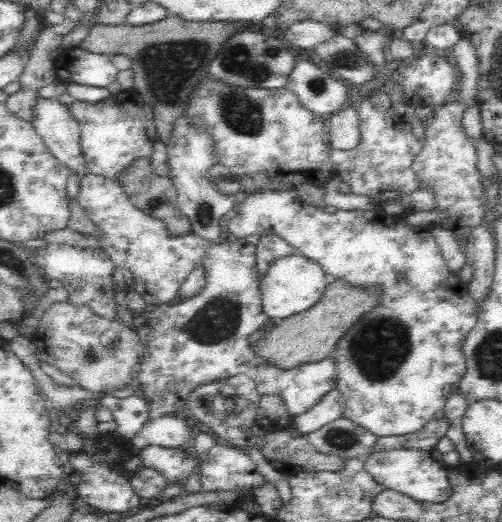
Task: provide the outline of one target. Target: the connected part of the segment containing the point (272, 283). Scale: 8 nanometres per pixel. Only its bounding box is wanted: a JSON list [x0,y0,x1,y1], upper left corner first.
[260,253,327,319]

